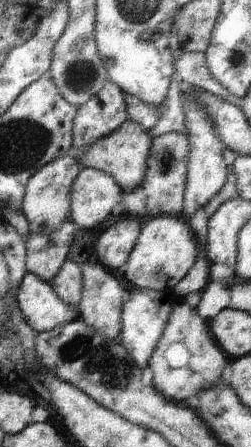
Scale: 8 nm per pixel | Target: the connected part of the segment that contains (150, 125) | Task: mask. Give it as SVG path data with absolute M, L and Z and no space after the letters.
M172 75L170 80L171 87L167 97L157 107L145 105L134 95L126 94L125 96L128 119L146 129L151 139L157 139L160 135L171 132L187 135L183 113L184 84L177 75Z

